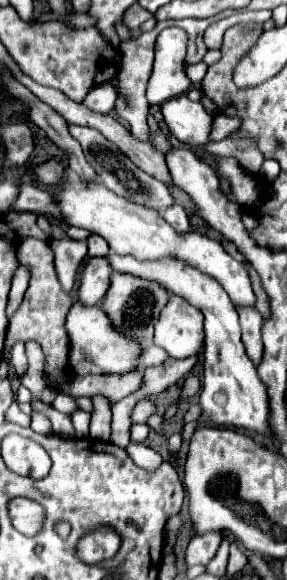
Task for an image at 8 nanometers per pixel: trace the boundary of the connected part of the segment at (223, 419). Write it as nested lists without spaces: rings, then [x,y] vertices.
[[[108,255],[108,261],[116,271],[126,271],[136,277],[148,277],[150,281],[160,281],[160,285],[164,285],[170,293],[184,297],[188,303],[192,303],[204,313],[206,317],[204,321],[204,331],[206,331],[204,387],[200,393],[202,417],[198,419],[198,423],[234,425],[234,427],[244,427],[244,429],[270,435],[268,433],[268,395],[266,395],[264,383],[256,373],[256,367],[252,367],[252,361],[248,361],[244,343],[240,339],[240,321],[238,321],[236,307],[232,305],[224,289],[210,277],[204,277],[204,273],[196,273],[190,265],[180,265],[180,261],[136,261],[134,257],[120,257],[120,255]]]

